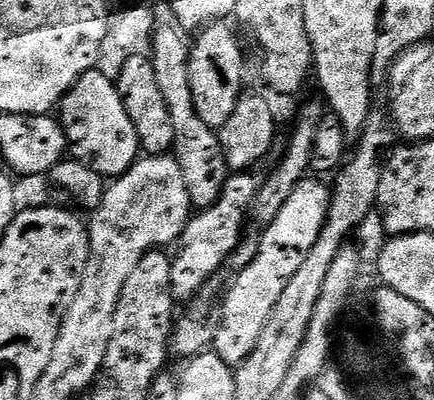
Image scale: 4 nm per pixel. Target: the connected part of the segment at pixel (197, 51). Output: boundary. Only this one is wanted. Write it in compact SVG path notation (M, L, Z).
M213 22L197 31L191 41L190 90L194 90L194 110L206 126L219 130L226 124L240 101L244 84L244 52L227 23Z

